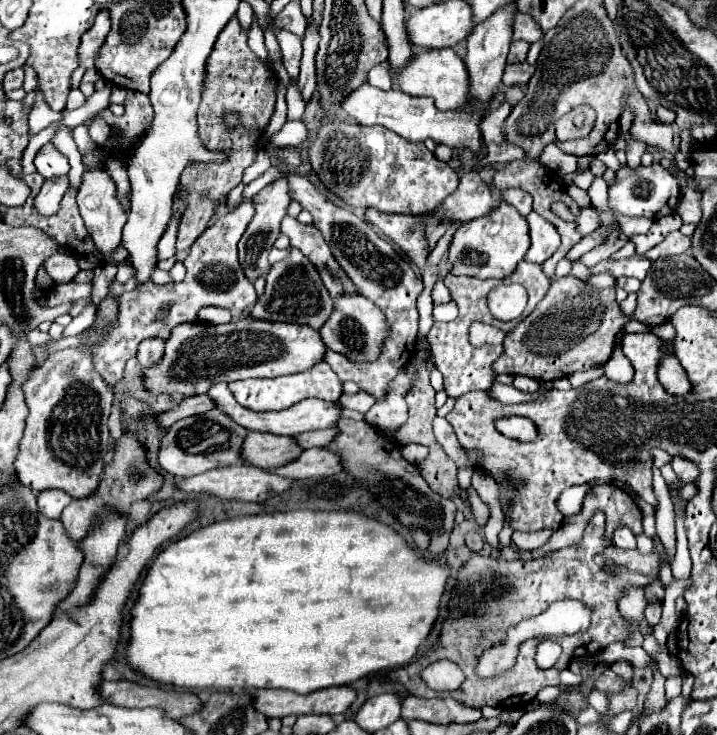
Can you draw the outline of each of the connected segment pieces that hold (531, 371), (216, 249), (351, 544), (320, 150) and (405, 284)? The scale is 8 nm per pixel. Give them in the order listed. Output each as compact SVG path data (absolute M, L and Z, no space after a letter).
M554 280L534 312L506 334L504 352L492 364L492 370L496 374L522 374L538 382L548 382L576 370L602 366L610 358L616 334L622 332L626 320L616 304L616 286L596 290L578 280Z
M244 202L236 210L218 216L216 222L208 226L204 234L194 242L194 252L186 258L188 272L182 284L158 286L148 280L148 284L142 284L132 292L124 292L124 296L118 298L118 322L108 326L108 332L106 336L102 336L100 344L88 346L96 372L100 372L100 376L104 378L104 382L110 384L110 388L114 388L122 380L124 366L132 356L136 356L138 344L142 340L162 338L166 342L176 324L194 324L198 320L198 310L204 306L220 306L234 310L234 314L242 314L248 306L256 302L258 296L254 292L254 286L244 276L238 264L238 240L244 234L252 216L252 202Z
M292 510L292 512L276 512L276 514L240 516L240 518L214 522L210 526L194 530L186 538L172 542L164 552L160 552L160 556L148 568L144 584L140 588L138 604L132 608L132 638L128 644L128 662L132 668L144 672L146 676L162 684L172 684L188 690L284 688L298 694L306 694L330 686L352 684L368 674L406 666L416 656L418 648L430 636L438 620L440 600L444 596L448 578L450 578L448 564L436 558L422 556L420 552L416 552L416 548L408 546L406 540L394 528L358 512Z
M328 122L318 130L318 136L310 148L310 162L324 186L332 194L340 196L346 204L356 208L376 208L388 214L424 216L424 212L432 212L432 208L438 208L440 200L444 200L448 192L454 192L456 184L460 182L460 176L446 162L434 158L434 154L422 142L408 142L382 126Z
M282 166L268 168L260 178L252 180L244 188L242 198L250 200L256 192L260 192L266 184L274 182L278 176L288 178L292 200L300 202L302 208L306 208L314 216L316 228L322 232L332 254L336 256L336 262L340 264L340 268L344 268L344 272L348 272L348 276L356 284L358 292L362 296L366 296L368 300L372 300L384 312L384 316L388 320L388 336L384 338L384 344L380 346L378 360L368 362L368 364L356 364L354 360L348 360L346 356L340 356L338 352L332 352L332 350L328 350L324 356L324 360L330 364L330 368L338 374L338 378L342 382L352 380L360 386L360 390L372 394L376 400L384 400L390 382L400 374L400 370L412 360L412 356L416 352L414 350L414 344L418 338L416 298L422 292L422 282L416 278L414 270L394 252L394 248L376 234L374 226L370 226L356 214L352 214L348 208L342 208L342 206L330 202L326 196L320 194L320 190L308 178L304 178L300 174L288 172L286 168L282 170Z

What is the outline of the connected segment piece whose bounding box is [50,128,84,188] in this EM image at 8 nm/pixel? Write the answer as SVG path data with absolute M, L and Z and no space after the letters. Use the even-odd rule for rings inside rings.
M62 128L54 134L54 138L50 140L62 154L68 156L70 160L70 172L68 172L68 178L70 178L70 186L78 188L80 186L80 178L82 178L82 172L84 172L84 164L82 164L82 154L76 146L76 142L72 140L72 132L70 128Z

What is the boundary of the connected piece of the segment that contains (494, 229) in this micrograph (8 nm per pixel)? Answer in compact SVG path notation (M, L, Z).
M502 202L488 216L470 220L456 230L448 258L452 262L452 274L504 280L516 270L518 262L524 260L528 248L530 248L528 222L512 206Z

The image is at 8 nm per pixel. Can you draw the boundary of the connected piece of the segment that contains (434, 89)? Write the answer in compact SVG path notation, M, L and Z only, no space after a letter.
M452 48L418 52L400 72L392 72L392 76L402 92L410 96L430 96L440 110L462 110L470 104L476 104L476 100L472 100L464 60Z

